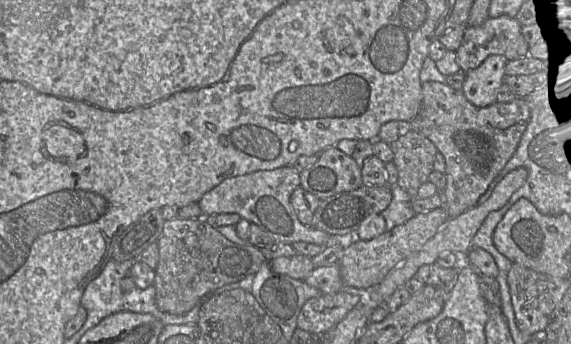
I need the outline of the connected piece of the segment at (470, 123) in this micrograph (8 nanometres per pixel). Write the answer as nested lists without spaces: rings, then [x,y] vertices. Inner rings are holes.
[[[437,81],[422,83],[422,103],[418,114],[410,121],[411,129],[427,137],[445,158],[447,184],[442,190],[444,208],[450,218],[455,218],[476,206],[490,183],[499,175],[515,153],[520,139],[530,120],[531,109],[527,98],[516,98],[511,102],[495,102],[486,107],[470,103],[462,90],[457,90]]]

